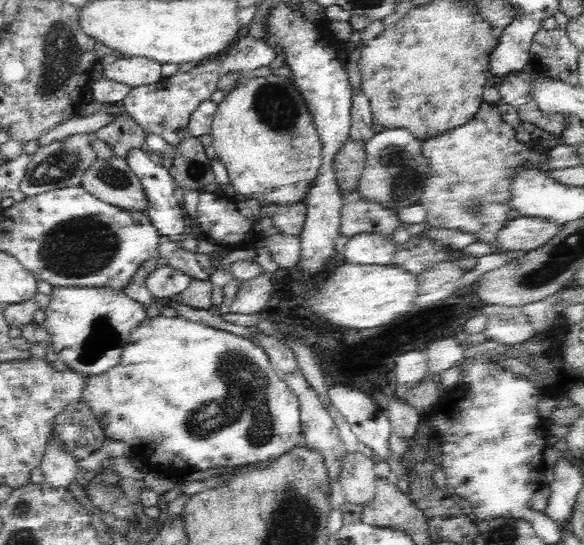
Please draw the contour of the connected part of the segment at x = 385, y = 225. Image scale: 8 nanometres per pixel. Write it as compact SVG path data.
M357 197L346 200L341 208L340 233L348 241L360 234L392 237L400 228L400 223L401 220L392 210Z

